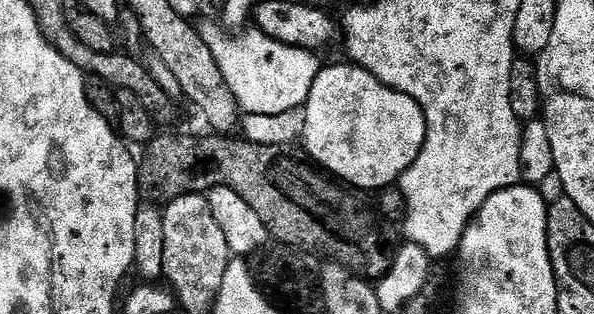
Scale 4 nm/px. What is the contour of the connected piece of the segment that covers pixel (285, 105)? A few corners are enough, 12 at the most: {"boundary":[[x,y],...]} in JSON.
{"boundary":[[275,38],[214,47],[247,115],[287,117],[308,101],[318,63]]}

